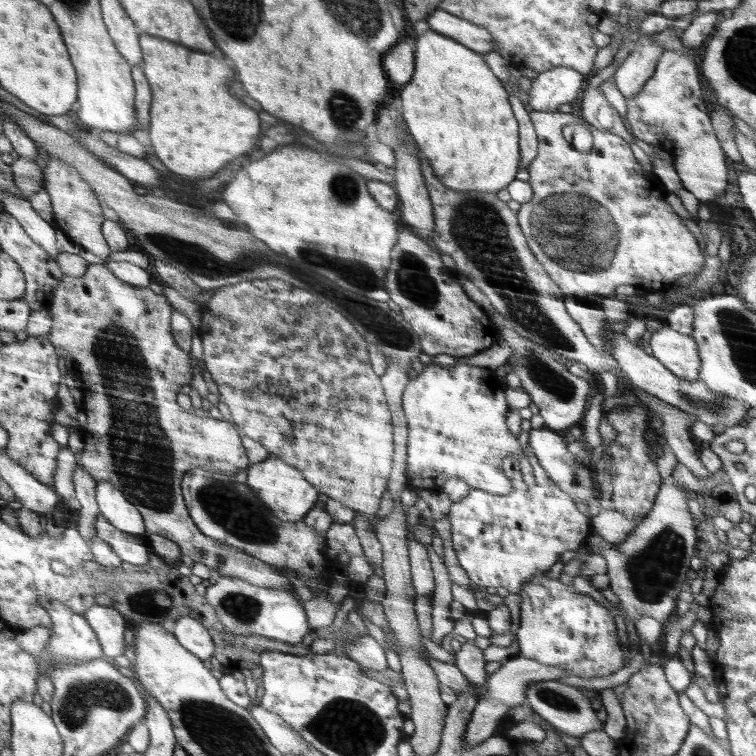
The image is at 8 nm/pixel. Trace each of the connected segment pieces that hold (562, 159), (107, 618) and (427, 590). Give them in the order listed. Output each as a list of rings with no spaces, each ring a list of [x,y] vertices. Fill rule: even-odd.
[[[530,111],[530,120],[538,140],[537,156],[533,163],[528,166],[528,174],[531,176],[528,178],[528,183],[533,189],[533,198],[530,202],[524,203],[518,211],[518,224],[520,228],[524,228],[524,236],[528,236],[528,246],[532,252],[536,252],[536,258],[538,262],[542,264],[542,267],[546,272],[552,274],[552,280],[556,281],[556,284],[560,284],[560,288],[564,291],[564,294],[576,294],[576,296],[584,296],[588,294],[588,298],[601,298],[606,296],[613,296],[615,288],[622,286],[622,284],[640,284],[640,280],[648,280],[648,282],[672,282],[684,274],[697,275],[702,272],[702,266],[704,266],[704,254],[702,254],[702,248],[696,240],[696,236],[682,224],[682,219],[678,214],[674,214],[670,204],[666,202],[666,194],[669,193],[664,187],[664,184],[660,182],[653,172],[644,170],[632,156],[630,152],[630,143],[622,140],[622,137],[617,136],[615,133],[607,131],[596,130],[590,126],[590,133],[592,133],[592,139],[594,139],[592,149],[588,152],[581,152],[572,147],[572,144],[566,140],[563,136],[563,129],[567,125],[586,125],[582,118],[576,118],[572,113],[564,112],[544,112],[544,111]]]
[[[98,606],[85,613],[99,634],[105,656],[116,658],[126,654],[128,648],[126,616],[116,606]]]
[[[410,537],[407,540],[407,549],[409,550],[411,564],[411,579],[416,595],[432,598],[435,589],[435,578],[433,577],[427,548],[416,538]]]

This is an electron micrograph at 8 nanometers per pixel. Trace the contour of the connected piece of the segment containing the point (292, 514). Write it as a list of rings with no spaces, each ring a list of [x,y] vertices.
[[[270,456],[262,462],[250,465],[247,469],[247,484],[257,491],[263,504],[266,504],[266,507],[284,523],[303,520],[318,500],[318,489],[306,479],[303,471],[276,456]]]

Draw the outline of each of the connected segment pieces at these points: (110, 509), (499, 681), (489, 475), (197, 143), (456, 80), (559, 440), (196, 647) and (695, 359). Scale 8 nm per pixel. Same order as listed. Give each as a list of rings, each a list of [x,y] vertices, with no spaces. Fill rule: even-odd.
[[[100,482],[97,499],[102,514],[116,527],[130,534],[147,536],[147,521],[143,512],[127,497],[123,489],[111,482]]]
[[[524,655],[508,658],[495,674],[487,676],[485,694],[476,703],[474,714],[471,715],[467,724],[467,732],[462,737],[466,748],[474,748],[474,746],[484,743],[496,734],[495,730],[506,712],[523,704],[525,688],[530,682],[557,681],[569,674],[572,674],[570,670],[556,668],[556,666],[544,667],[540,662],[531,660]]]
[[[432,362],[424,365],[422,373],[417,373],[417,376],[414,379],[407,382],[406,388],[403,392],[402,406],[404,415],[406,415],[407,418],[407,478],[409,480],[408,486],[412,490],[420,488],[431,489],[432,486],[442,486],[442,484],[446,483],[447,480],[461,478],[471,488],[484,489],[486,492],[495,493],[496,495],[510,494],[512,492],[512,484],[510,484],[510,482],[508,482],[508,478],[500,472],[502,458],[506,458],[508,455],[514,455],[518,458],[523,471],[523,480],[526,481],[528,485],[536,484],[531,464],[527,461],[526,455],[522,454],[522,448],[520,448],[518,440],[514,438],[510,429],[506,428],[506,414],[508,414],[506,400],[502,402],[502,396],[500,396],[500,400],[498,400],[498,396],[484,396],[484,390],[488,388],[489,370],[492,369],[487,367],[475,367],[464,363],[453,365],[452,367],[443,367],[442,365],[437,365]]]
[[[144,36],[142,48],[146,56],[146,74],[154,88],[150,132],[156,154],[170,170],[208,180],[258,142],[262,134],[258,112],[232,98],[228,92],[228,84],[234,80],[234,68],[230,64],[158,36]]]
[[[428,30],[415,42],[415,69],[412,78],[398,88],[403,100],[403,120],[408,132],[416,140],[424,157],[434,168],[440,182],[454,191],[483,191],[498,193],[517,180],[520,148],[518,148],[518,122],[512,116],[508,94],[502,82],[488,70],[482,54],[470,49],[461,41]]]
[[[531,429],[529,432],[528,443],[533,449],[535,455],[539,459],[539,463],[543,465],[550,477],[565,493],[570,496],[580,498],[587,504],[587,500],[597,499],[597,483],[593,479],[595,470],[585,467],[582,463],[575,461],[575,457],[566,449],[567,441],[562,438],[558,432],[552,429]]]
[[[182,617],[173,631],[179,638],[180,644],[188,651],[195,653],[201,660],[212,658],[214,652],[214,638],[210,638],[206,626],[202,621],[196,620],[195,617]]]
[[[665,325],[652,334],[650,348],[654,358],[673,375],[689,381],[699,378],[702,361],[699,347],[692,335],[685,335]]]

